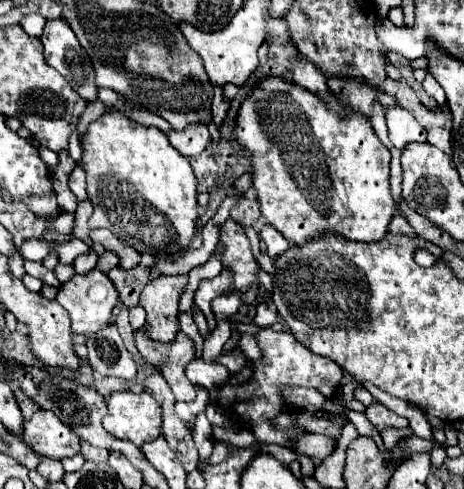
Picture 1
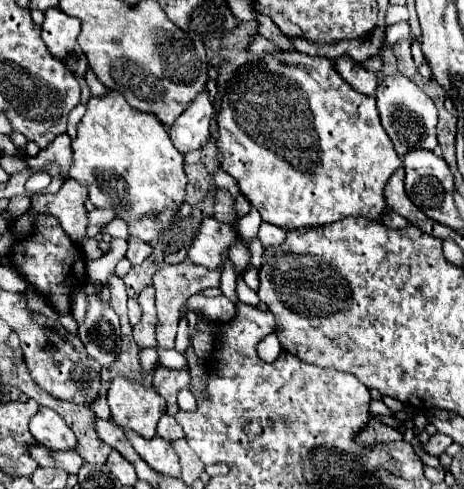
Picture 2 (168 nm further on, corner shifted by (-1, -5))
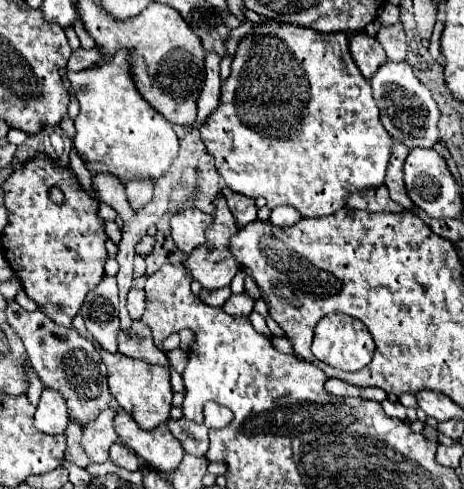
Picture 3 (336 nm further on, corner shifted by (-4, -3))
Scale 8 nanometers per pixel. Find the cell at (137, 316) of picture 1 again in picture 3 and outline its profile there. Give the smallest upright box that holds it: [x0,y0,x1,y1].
[127,289,145,321]

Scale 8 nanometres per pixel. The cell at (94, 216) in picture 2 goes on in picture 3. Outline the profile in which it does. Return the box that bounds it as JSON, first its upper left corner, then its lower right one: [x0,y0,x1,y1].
[125,181,153,211]

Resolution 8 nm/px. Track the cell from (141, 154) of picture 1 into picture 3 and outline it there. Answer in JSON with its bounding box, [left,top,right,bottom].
[67,51,179,183]

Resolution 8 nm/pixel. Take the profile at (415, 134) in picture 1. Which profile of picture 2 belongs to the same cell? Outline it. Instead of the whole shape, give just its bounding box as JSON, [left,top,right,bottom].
[374,73,438,157]

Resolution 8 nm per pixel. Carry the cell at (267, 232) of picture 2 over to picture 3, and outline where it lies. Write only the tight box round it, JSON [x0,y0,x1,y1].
[269,205,301,227]

